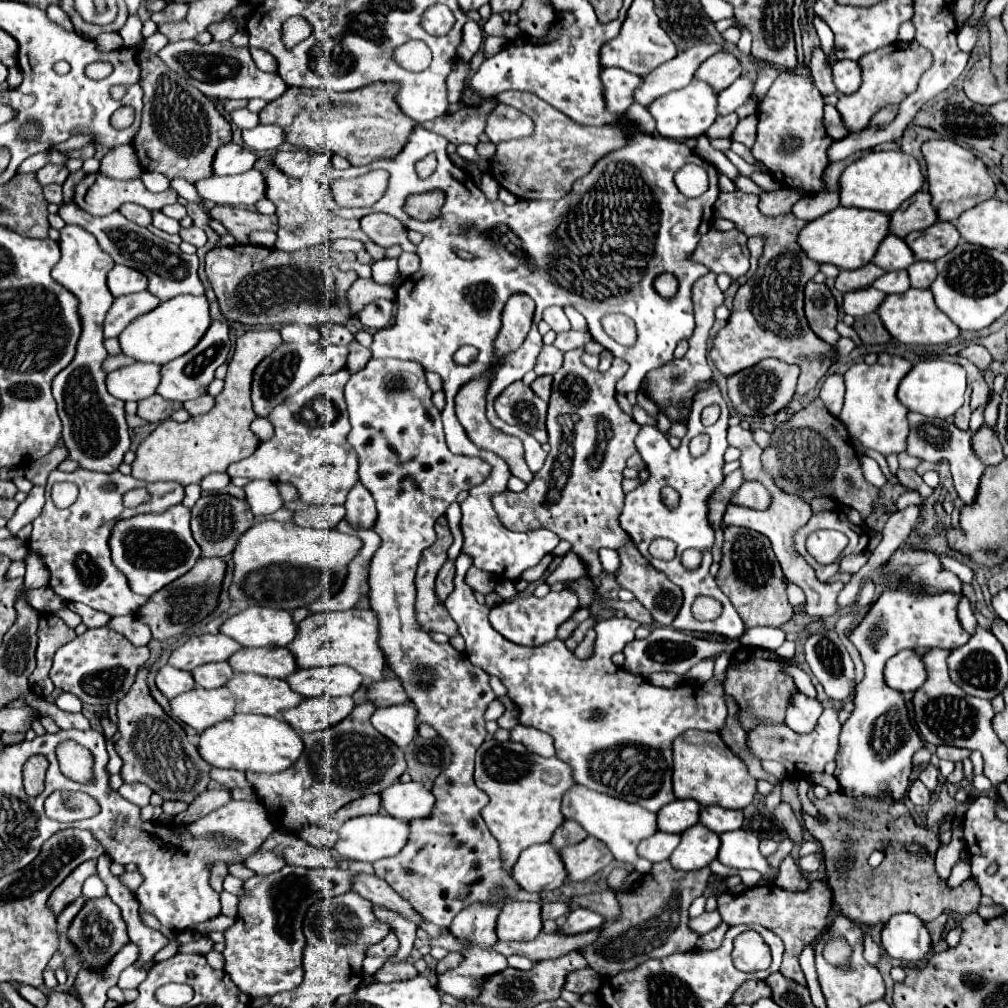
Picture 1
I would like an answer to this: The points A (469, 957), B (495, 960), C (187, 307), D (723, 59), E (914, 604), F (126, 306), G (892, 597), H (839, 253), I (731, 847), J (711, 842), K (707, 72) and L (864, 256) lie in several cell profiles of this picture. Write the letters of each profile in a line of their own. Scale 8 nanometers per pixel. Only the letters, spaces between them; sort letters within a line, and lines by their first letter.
A B
C
D K
E G
F
H L
I
J

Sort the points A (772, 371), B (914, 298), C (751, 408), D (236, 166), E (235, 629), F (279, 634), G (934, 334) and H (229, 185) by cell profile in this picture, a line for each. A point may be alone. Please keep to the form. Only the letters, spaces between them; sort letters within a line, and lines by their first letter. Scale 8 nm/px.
A C
B G
D
E F
H

